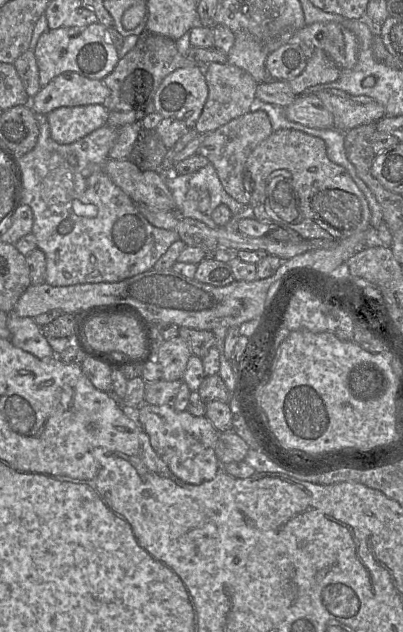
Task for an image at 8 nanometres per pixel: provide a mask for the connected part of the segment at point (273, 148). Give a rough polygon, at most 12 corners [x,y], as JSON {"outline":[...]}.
{"outline":[[273,131],[248,156],[260,222],[304,240],[371,227],[318,137]]}

